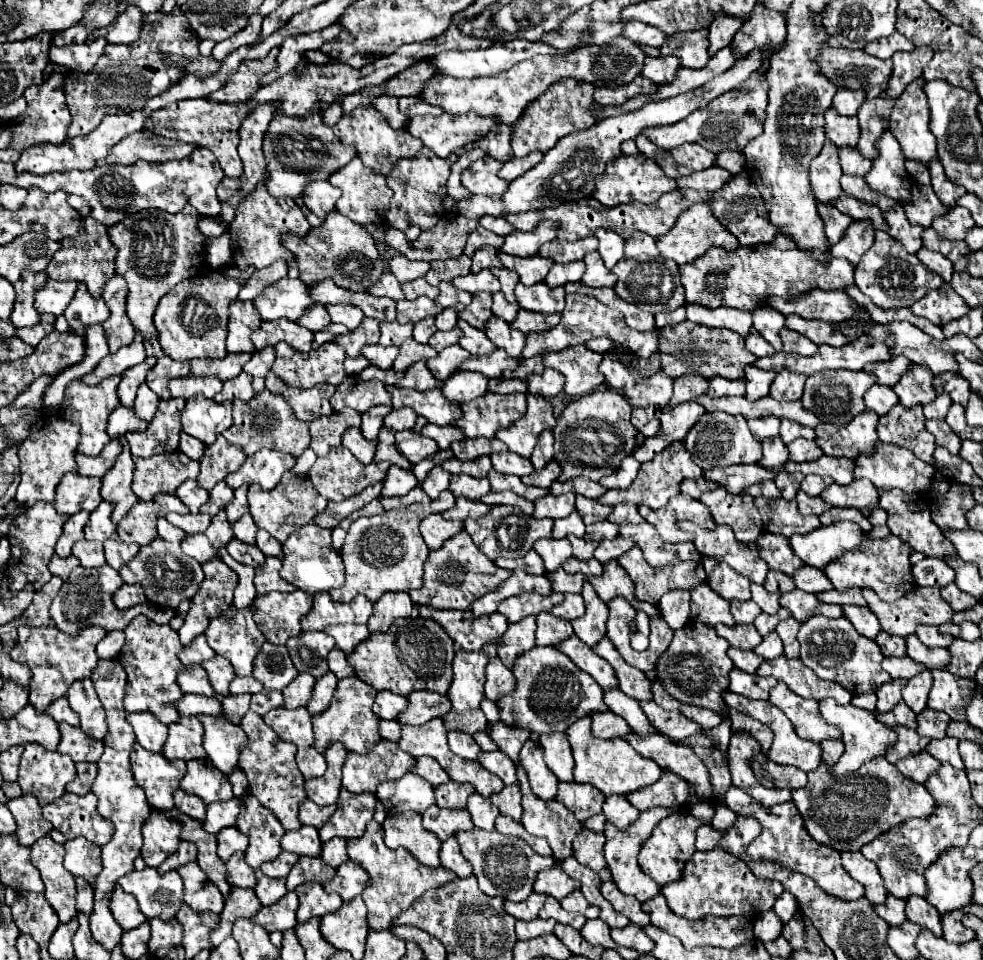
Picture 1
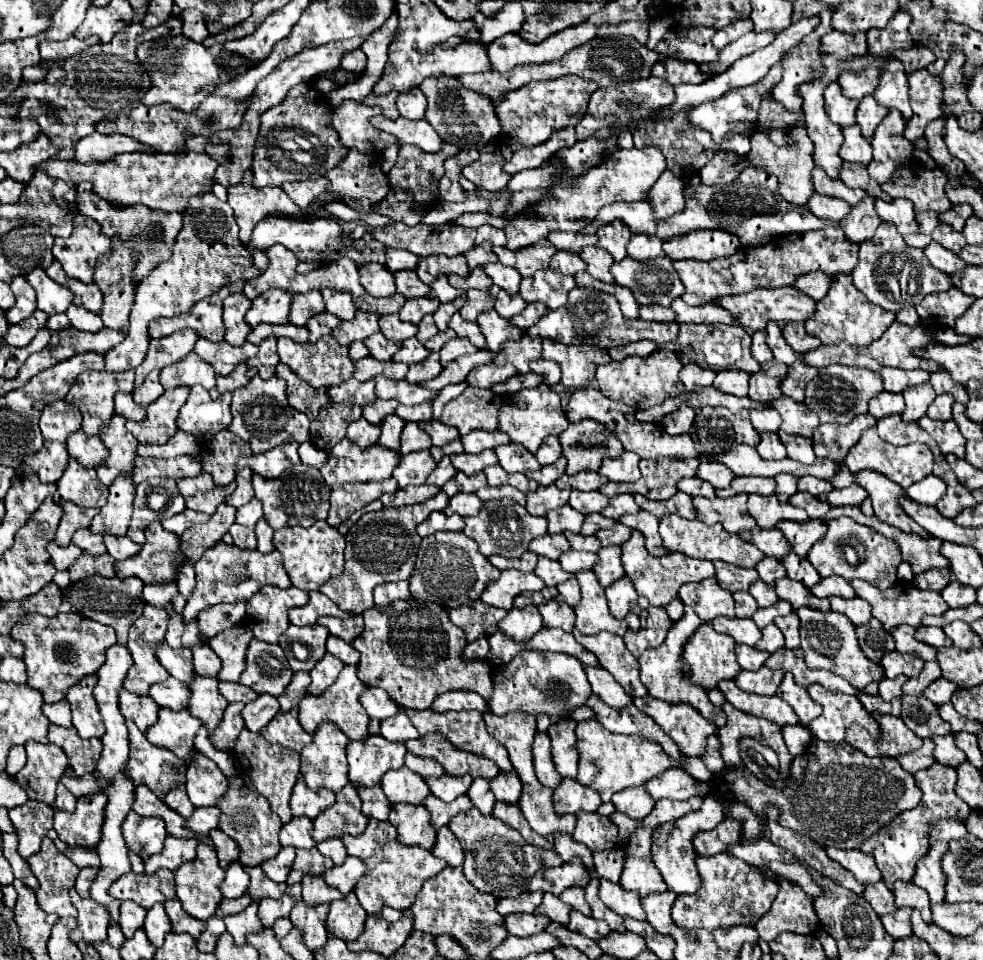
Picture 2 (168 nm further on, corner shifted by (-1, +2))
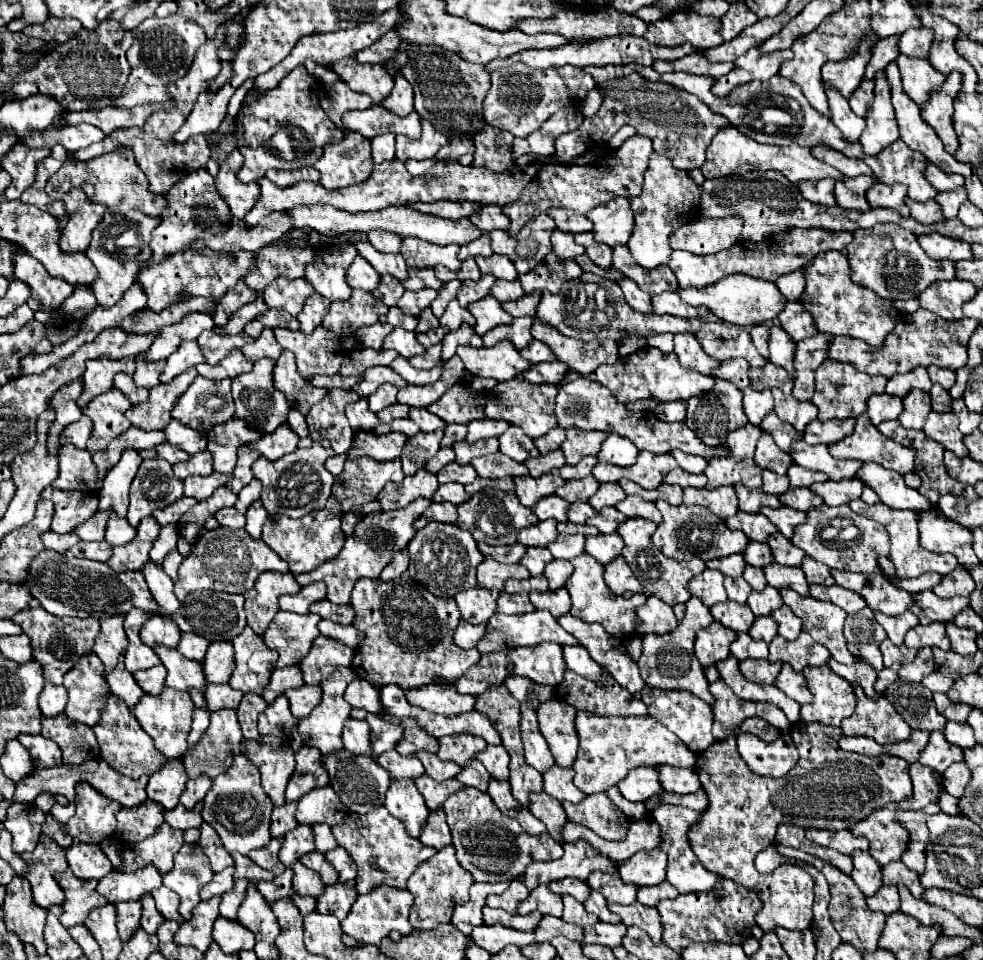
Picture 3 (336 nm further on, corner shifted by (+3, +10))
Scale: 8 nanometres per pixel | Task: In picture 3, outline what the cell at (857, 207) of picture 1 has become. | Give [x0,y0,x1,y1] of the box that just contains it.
[700,126,842,184]

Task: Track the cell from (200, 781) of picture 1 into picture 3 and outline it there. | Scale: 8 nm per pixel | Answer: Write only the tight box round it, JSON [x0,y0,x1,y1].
[180,774,212,808]

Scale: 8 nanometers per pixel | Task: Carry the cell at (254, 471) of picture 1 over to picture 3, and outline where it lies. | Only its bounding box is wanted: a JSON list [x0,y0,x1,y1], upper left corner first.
[250,424,298,462]

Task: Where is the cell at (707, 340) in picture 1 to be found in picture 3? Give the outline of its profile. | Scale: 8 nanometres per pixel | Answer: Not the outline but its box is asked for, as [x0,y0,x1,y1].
[694,322,766,366]

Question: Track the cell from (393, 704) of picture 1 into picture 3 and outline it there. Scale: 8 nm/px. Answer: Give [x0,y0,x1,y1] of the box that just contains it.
[344,678,382,714]

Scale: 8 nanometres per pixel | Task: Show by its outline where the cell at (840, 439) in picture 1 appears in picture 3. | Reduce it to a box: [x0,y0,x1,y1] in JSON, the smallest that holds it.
[804,418,856,444]

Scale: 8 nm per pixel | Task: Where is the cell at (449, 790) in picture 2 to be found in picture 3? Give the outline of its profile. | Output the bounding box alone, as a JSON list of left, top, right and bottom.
[416,754,446,782]

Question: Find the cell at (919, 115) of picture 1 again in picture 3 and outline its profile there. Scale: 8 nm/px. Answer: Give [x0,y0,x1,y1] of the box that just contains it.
[896,56,946,108]

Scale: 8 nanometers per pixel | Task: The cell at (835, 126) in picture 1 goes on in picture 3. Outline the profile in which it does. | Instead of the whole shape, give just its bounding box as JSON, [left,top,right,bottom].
[822,32,878,98]

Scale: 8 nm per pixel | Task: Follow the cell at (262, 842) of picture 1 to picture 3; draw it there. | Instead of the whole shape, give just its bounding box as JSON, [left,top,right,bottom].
[202,756,274,854]

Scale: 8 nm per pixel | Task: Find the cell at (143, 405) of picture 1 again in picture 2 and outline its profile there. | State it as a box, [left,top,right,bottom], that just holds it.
[132,370,164,406]

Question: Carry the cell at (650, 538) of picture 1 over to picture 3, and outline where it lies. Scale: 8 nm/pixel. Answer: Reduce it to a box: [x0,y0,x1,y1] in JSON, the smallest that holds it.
[616,496,662,524]

